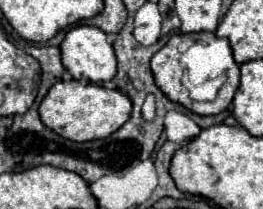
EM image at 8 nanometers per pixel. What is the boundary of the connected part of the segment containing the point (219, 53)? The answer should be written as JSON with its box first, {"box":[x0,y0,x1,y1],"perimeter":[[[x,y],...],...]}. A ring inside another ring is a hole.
{"box":[150,33,240,115],"perimeter":[[[182,33],[182,35],[174,35],[152,57],[150,65],[152,65],[152,71],[154,71],[156,85],[162,89],[162,93],[170,101],[178,101],[186,109],[190,109],[190,111],[194,111],[198,115],[218,115],[218,113],[226,111],[228,105],[234,99],[236,89],[240,87],[240,71],[238,71],[240,65],[232,57],[232,47],[230,47],[230,43],[226,39],[220,39],[214,33]],[[200,101],[204,101],[204,103],[200,103]]]}

